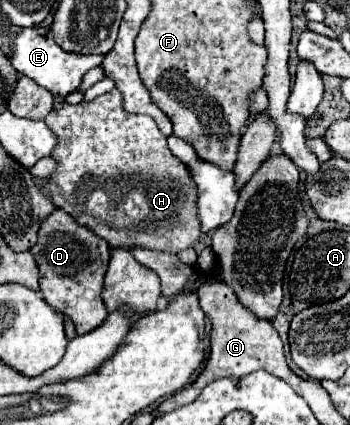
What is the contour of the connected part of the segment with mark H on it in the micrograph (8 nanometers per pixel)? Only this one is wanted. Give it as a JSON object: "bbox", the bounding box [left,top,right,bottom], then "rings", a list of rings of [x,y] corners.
{"bbox":[33,88,201,254],"rings":[[[117,88],[109,90],[107,94],[101,94],[89,102],[81,102],[77,106],[65,104],[61,110],[51,110],[49,116],[45,118],[45,124],[49,126],[49,130],[57,136],[57,144],[51,152],[51,158],[57,162],[57,170],[55,176],[49,180],[39,180],[33,178],[39,186],[39,190],[51,198],[55,208],[63,208],[67,214],[71,214],[75,218],[75,222],[79,226],[85,226],[89,230],[93,230],[93,234],[97,234],[99,238],[103,238],[111,248],[123,246],[125,250],[133,250],[133,246],[141,246],[141,248],[149,248],[149,250],[157,250],[157,252],[169,252],[169,254],[177,254],[189,246],[193,246],[197,242],[197,238],[201,236],[199,230],[199,218],[197,218],[197,188],[195,182],[187,170],[187,166],[171,154],[171,150],[167,148],[167,138],[161,134],[161,130],[157,128],[157,124],[153,122],[153,118],[149,116],[141,116],[141,114],[127,114],[121,106],[121,94]]]}

